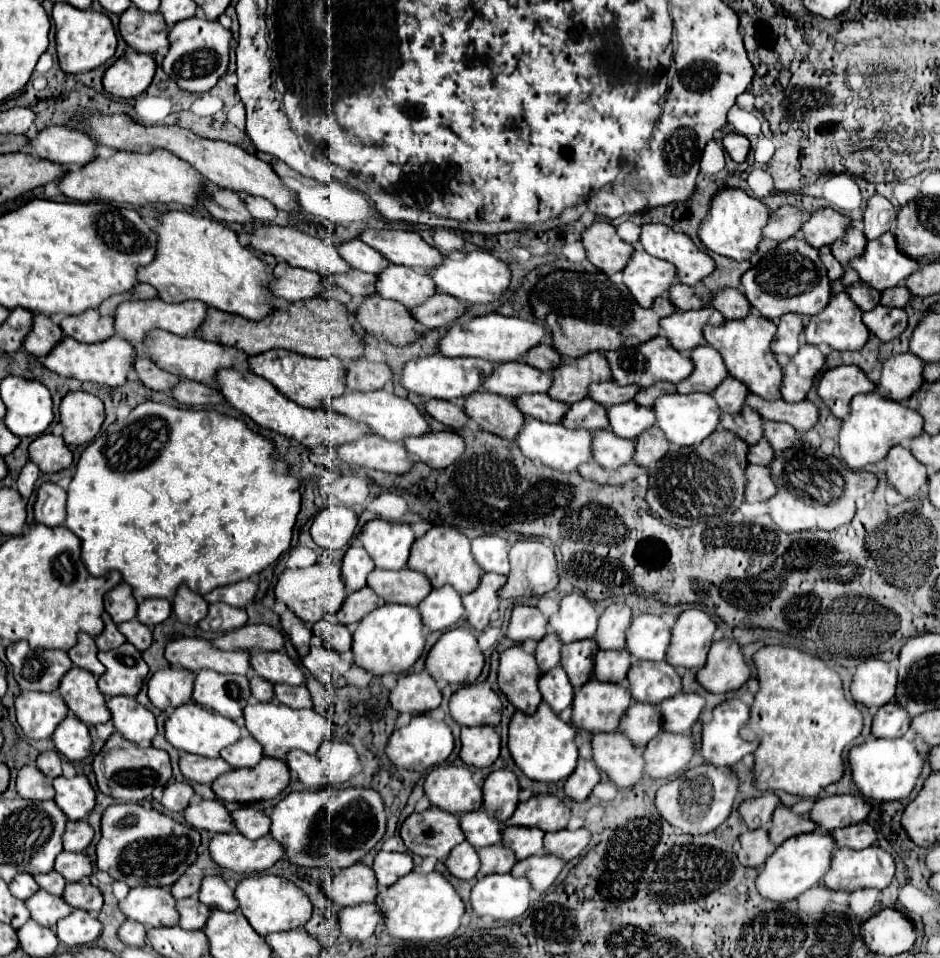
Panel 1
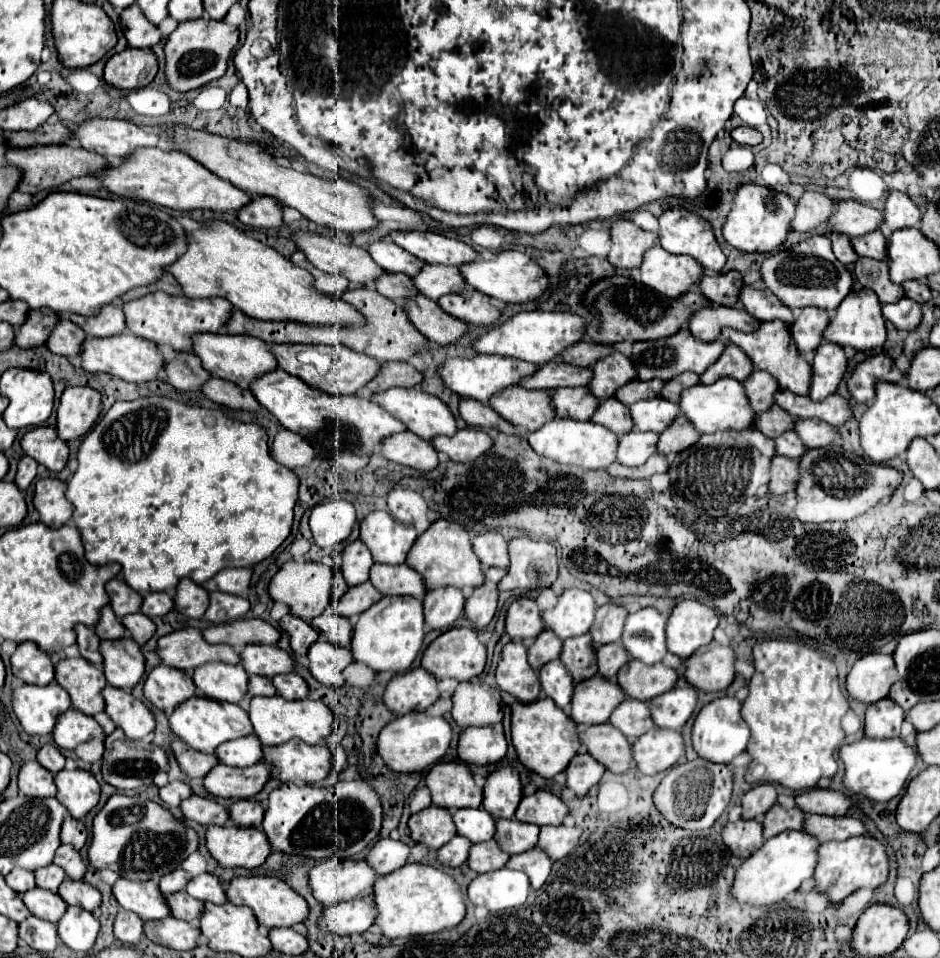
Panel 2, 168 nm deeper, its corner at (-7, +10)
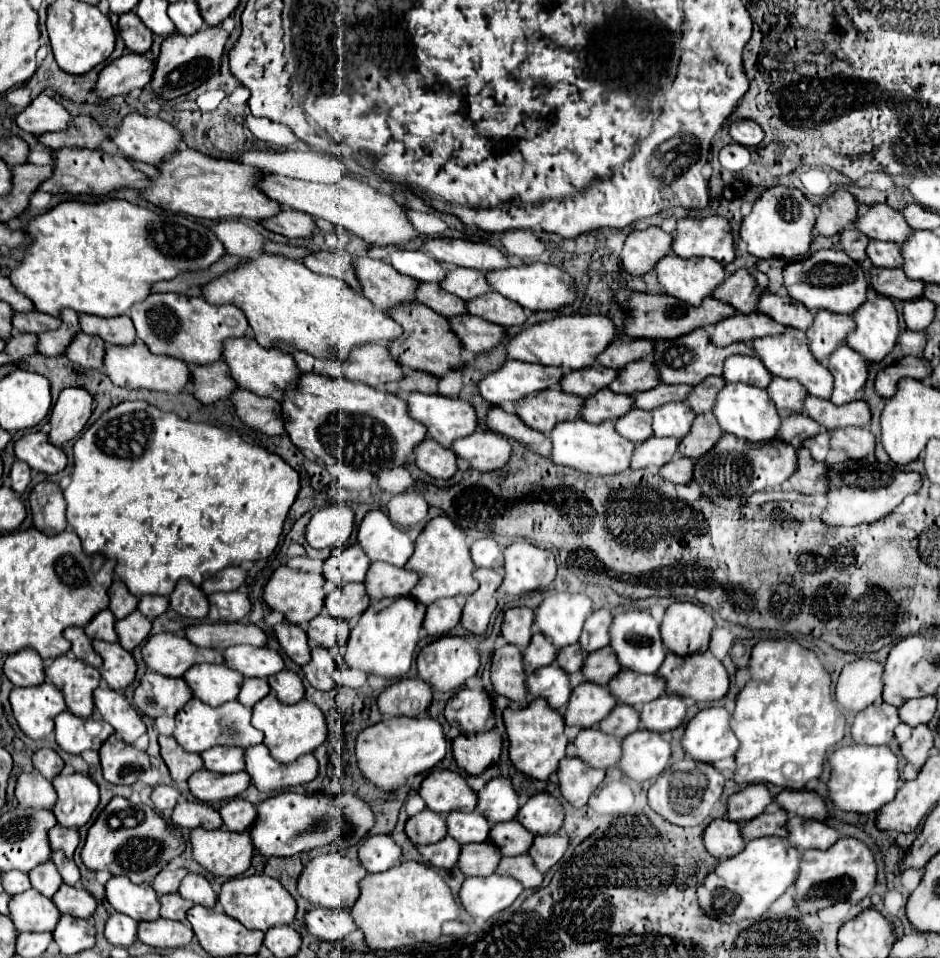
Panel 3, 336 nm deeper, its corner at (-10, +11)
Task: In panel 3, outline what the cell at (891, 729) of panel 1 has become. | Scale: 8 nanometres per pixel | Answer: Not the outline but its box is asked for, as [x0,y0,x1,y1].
[851,701,901,745]

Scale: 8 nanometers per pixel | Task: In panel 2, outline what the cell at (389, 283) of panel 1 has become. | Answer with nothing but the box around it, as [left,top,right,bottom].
[412,264,466,300]

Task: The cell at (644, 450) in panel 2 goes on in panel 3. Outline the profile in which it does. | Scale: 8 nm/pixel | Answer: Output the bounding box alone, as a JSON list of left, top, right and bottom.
[631,437,677,469]

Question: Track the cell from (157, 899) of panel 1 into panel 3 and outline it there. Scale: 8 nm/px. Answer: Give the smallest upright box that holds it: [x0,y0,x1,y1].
[105,877,159,921]

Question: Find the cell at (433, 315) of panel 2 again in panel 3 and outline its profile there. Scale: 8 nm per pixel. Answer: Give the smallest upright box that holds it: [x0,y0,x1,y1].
[447,313,505,353]

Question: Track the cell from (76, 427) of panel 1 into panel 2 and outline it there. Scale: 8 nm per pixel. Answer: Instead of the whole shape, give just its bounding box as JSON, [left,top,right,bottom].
[56,386,100,442]

